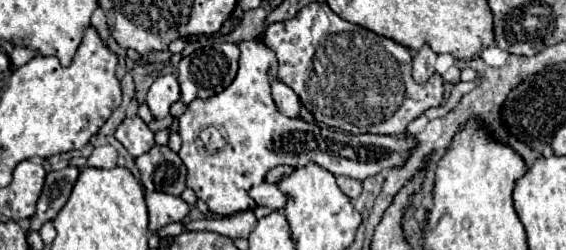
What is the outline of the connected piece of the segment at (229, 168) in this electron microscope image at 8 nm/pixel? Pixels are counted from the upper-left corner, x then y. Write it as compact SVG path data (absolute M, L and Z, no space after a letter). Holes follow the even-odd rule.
M241 42L239 48L241 56L235 80L217 96L207 100L195 98L179 116L179 136L183 140L179 158L187 166L187 186L213 214L231 216L241 210L253 210L255 202L247 194L249 188L261 184L265 174L279 164L295 164L301 168L307 162L313 162L335 176L343 174L365 180L387 166L401 166L409 148L415 146L413 138L381 134L353 136L347 132L335 132L327 126L321 130L317 124L283 116L271 98L271 82L277 78L275 54L261 42ZM207 126L221 130L225 148L217 152L205 150L199 132Z

